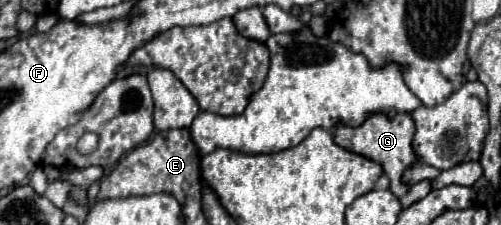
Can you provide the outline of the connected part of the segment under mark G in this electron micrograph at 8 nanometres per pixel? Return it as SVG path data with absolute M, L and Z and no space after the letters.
M375 113L375 115L369 115L367 121L363 121L359 127L349 127L349 125L339 123L335 127L335 143L353 151L353 153L359 153L363 157L369 157L369 159L381 163L385 175L391 179L391 191L397 195L401 207L407 209L411 203L423 199L431 191L431 181L421 181L417 185L403 185L401 183L401 173L417 161L413 147L411 147L413 133L415 133L415 123L409 113L397 113L391 119L387 115Z

